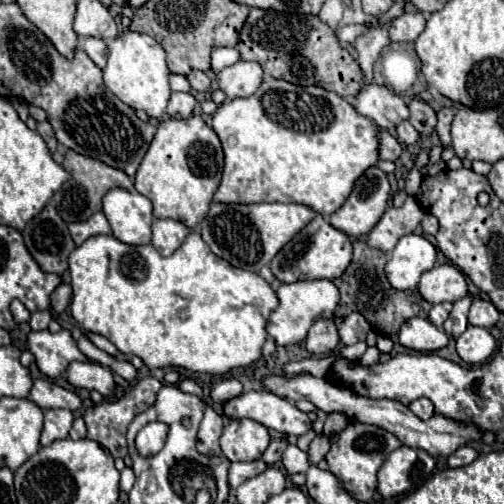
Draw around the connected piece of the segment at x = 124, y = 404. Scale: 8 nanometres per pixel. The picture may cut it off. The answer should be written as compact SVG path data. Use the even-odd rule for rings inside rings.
M141 378L125 396L121 396L117 400L105 400L101 404L95 404L95 406L87 408L85 414L83 414L85 424L87 424L87 438L89 440L93 438L101 446L105 446L115 458L127 456L127 440L125 440L127 428L129 428L131 420L135 418L135 414L147 410L153 404L153 398L157 396L159 388L161 388L159 380L155 380L155 378Z

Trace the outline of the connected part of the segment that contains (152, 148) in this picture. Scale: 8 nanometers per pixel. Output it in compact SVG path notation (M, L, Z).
M201 116L187 120L167 118L159 124L135 176L135 190L151 200L155 218L171 218L195 230L209 212L223 174L223 150L217 134Z

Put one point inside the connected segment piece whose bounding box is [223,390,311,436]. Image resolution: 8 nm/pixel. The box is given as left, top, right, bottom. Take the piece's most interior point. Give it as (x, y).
(276, 413)

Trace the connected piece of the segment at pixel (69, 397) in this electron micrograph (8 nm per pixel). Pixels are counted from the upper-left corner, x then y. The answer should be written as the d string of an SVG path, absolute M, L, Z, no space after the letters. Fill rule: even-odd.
M37 378L33 382L33 388L27 396L31 402L35 402L39 408L47 410L47 408L65 408L65 410L79 410L81 406L81 398L75 392L69 392L49 380Z

